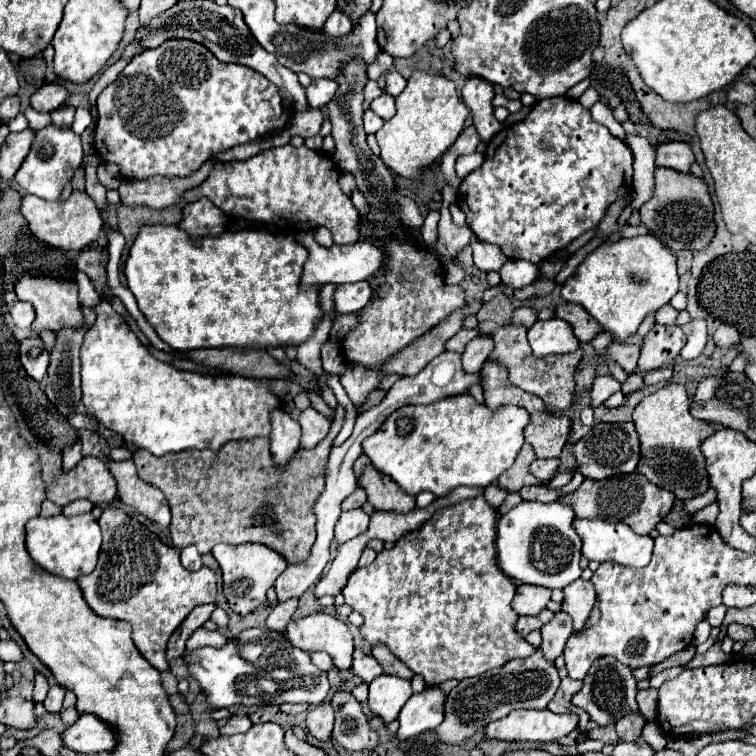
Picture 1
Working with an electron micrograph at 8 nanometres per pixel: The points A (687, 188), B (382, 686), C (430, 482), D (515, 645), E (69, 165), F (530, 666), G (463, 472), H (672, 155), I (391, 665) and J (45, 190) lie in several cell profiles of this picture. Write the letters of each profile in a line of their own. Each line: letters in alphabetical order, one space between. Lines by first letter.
A
B
C G
D
E J
F
H
I

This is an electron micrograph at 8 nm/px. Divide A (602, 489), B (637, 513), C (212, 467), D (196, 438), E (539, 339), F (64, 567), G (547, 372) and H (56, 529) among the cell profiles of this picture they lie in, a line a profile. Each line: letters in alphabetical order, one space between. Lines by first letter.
A B
C
D
E
F H
G

